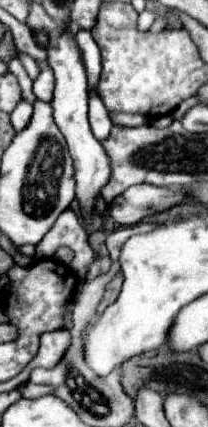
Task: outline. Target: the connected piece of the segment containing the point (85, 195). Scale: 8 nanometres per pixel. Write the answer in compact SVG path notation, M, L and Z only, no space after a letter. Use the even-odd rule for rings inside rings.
M49 39L47 47L49 55L49 67L55 73L55 97L51 101L53 107L53 117L57 127L61 129L63 137L67 139L69 145L69 155L73 157L75 165L75 181L77 181L77 199L83 209L83 217L91 219L91 209L95 205L95 197L99 195L99 189L107 183L109 179L109 159L101 147L101 143L93 137L89 119L87 119L87 75L85 67L79 57L77 43L71 43L71 39Z

